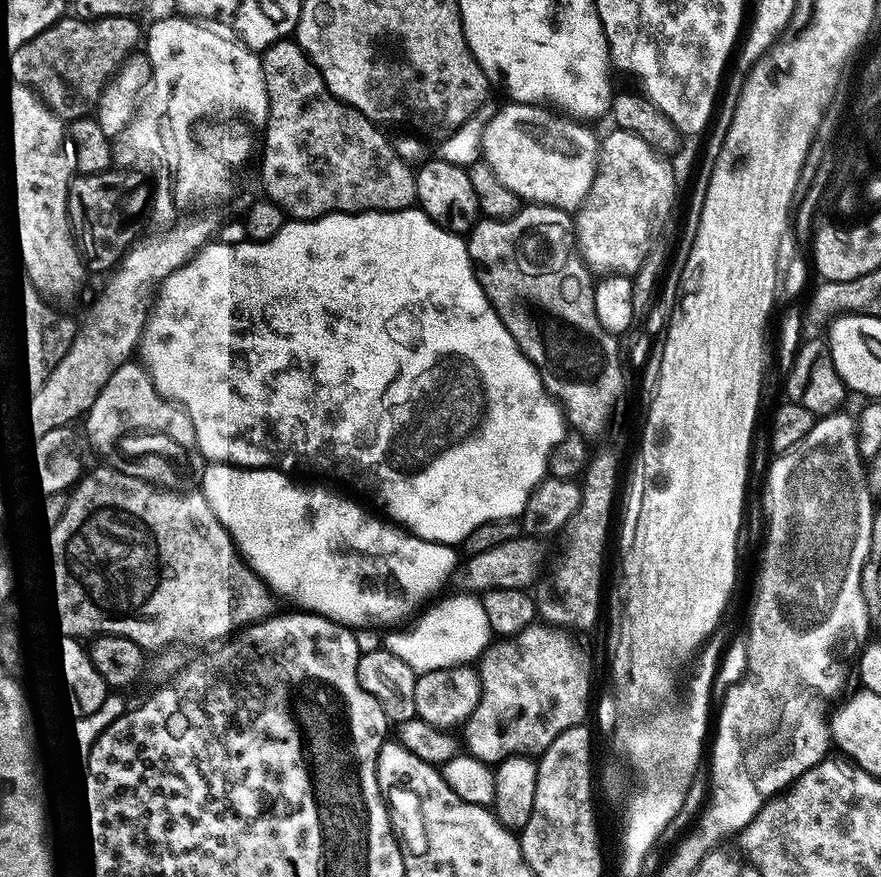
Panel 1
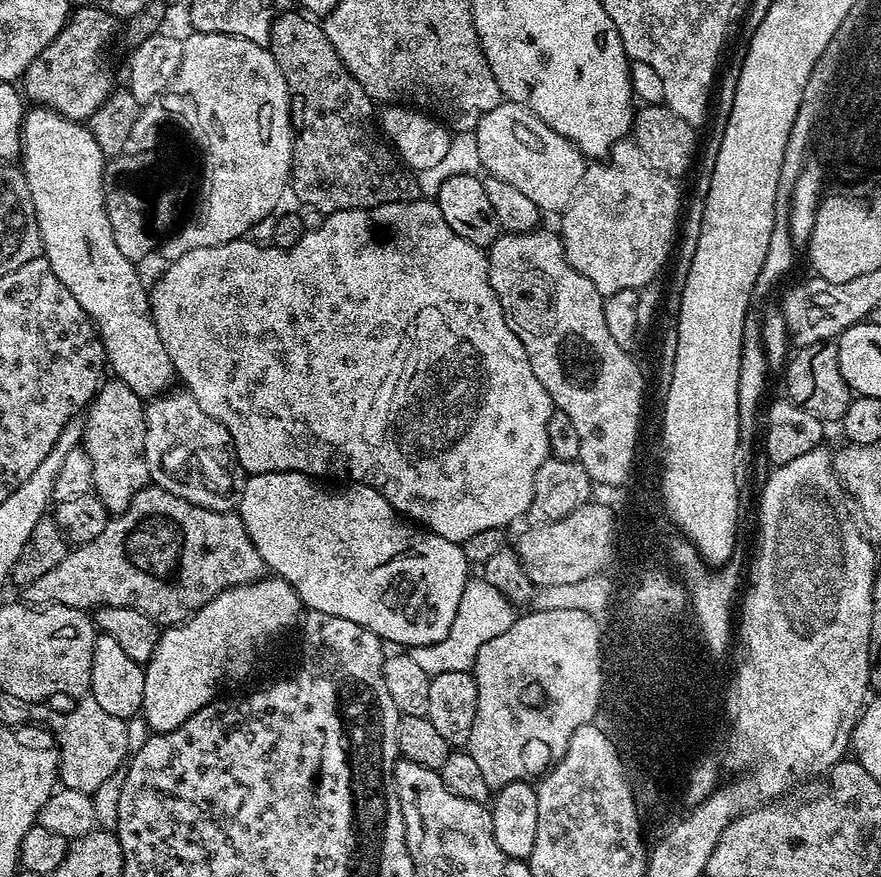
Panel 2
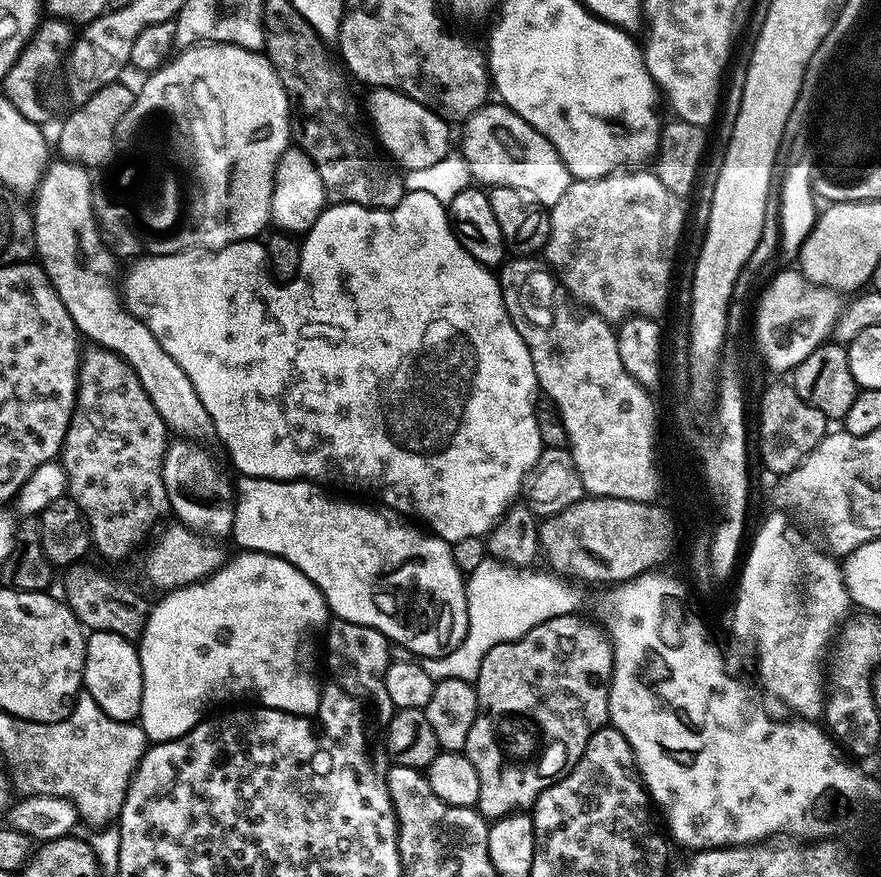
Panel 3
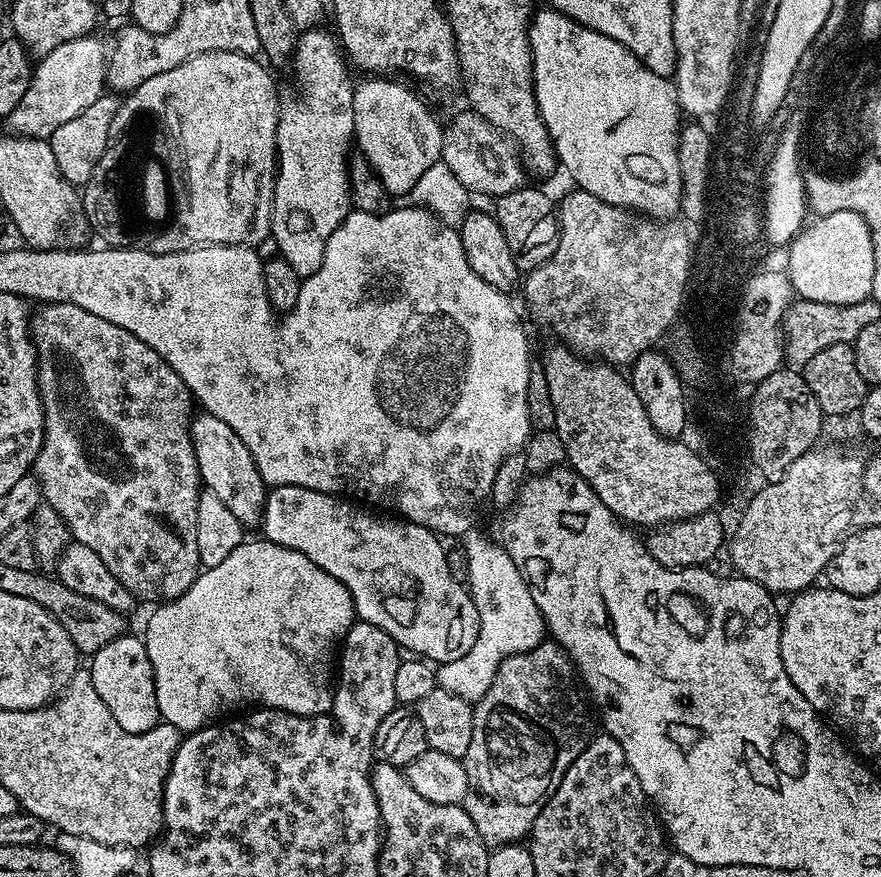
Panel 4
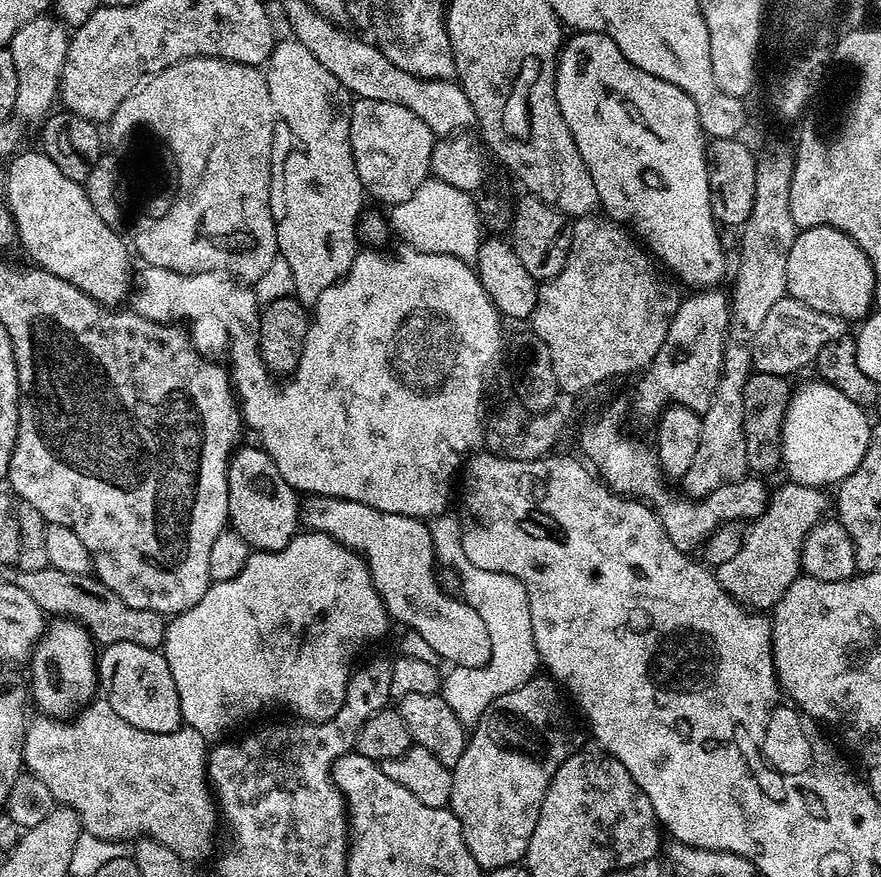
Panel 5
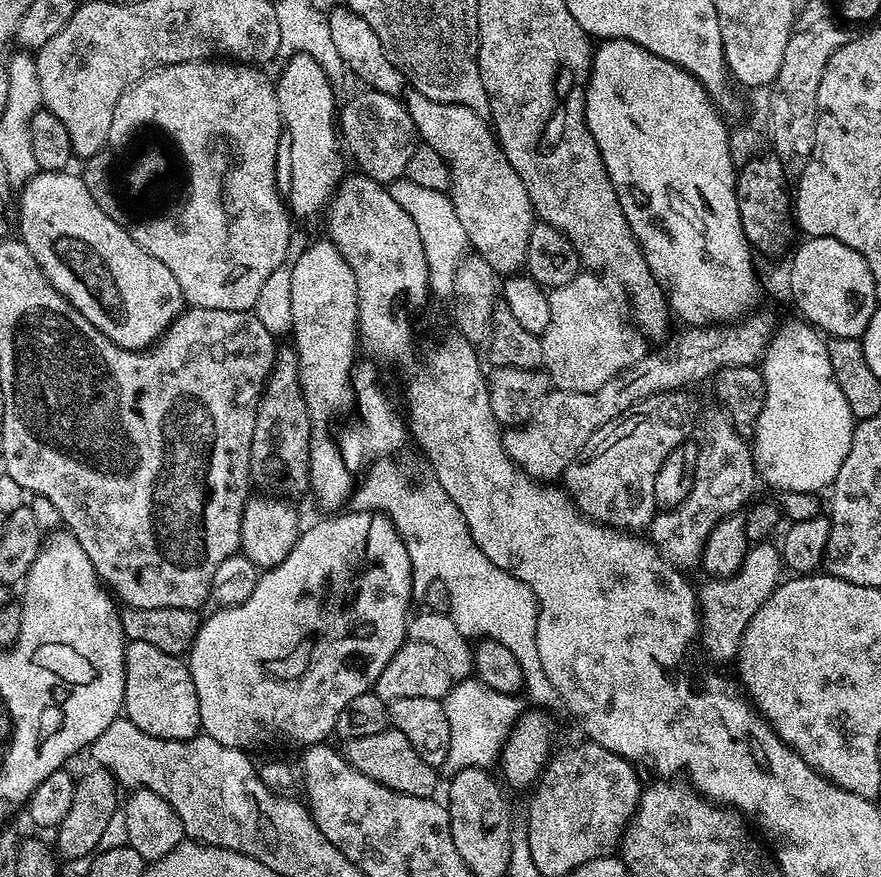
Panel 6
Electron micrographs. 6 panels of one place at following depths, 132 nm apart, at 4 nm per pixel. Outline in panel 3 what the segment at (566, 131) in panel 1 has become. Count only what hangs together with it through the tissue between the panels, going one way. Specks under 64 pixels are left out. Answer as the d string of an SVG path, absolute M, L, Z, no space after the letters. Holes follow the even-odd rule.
M503 103L485 104L463 121L462 128L464 137L458 152L468 163L473 181L492 188L516 188L545 206L556 204L572 185L574 177L566 170L558 150L530 122L505 108Z

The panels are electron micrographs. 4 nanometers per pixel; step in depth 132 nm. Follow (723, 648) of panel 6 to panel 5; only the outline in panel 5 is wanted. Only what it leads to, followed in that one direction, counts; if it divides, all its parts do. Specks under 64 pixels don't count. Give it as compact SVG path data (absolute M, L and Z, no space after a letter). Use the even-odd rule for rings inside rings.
M784 482L777 492L775 489L768 497L768 509L747 525L738 554L715 569L714 575L722 590L753 610L775 608L782 594L786 594L796 577L801 575L800 551L806 534L825 519L827 508L829 511L830 500L824 495L819 488L791 482Z

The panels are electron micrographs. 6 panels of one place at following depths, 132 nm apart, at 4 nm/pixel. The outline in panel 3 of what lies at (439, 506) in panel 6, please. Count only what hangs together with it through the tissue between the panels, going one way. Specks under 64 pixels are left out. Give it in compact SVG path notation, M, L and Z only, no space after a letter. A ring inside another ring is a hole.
M486 558L466 576L468 629L464 641L445 655L448 680L458 678L475 682L482 658L486 658L494 646L522 638L534 630L534 626L542 626L542 622L550 618L573 615L579 609L576 607L580 604L580 594L573 583L547 571L532 571L531 567L516 567L498 559Z

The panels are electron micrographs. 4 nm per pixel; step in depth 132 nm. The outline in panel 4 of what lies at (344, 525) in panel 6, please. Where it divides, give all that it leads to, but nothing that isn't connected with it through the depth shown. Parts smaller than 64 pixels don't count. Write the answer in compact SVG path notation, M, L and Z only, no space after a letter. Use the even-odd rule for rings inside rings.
M263 538L245 539L244 543L238 545L224 561L218 562L218 566L204 568L190 586L190 590L186 590L178 598L161 603L157 608L160 609L149 618L148 625L145 626L144 632L142 631L142 639L146 646L146 654L150 654L150 666L154 666L158 710L163 723L174 726L182 734L196 732L199 728L207 728L220 718L216 716L238 707L239 704L277 708L299 716L323 716L324 713L331 712L334 695L334 661L338 656L337 645L347 636L358 617L350 590L342 586L338 578L326 574L326 570L314 566L314 562L306 558L306 554L298 554L298 550L278 546Z

